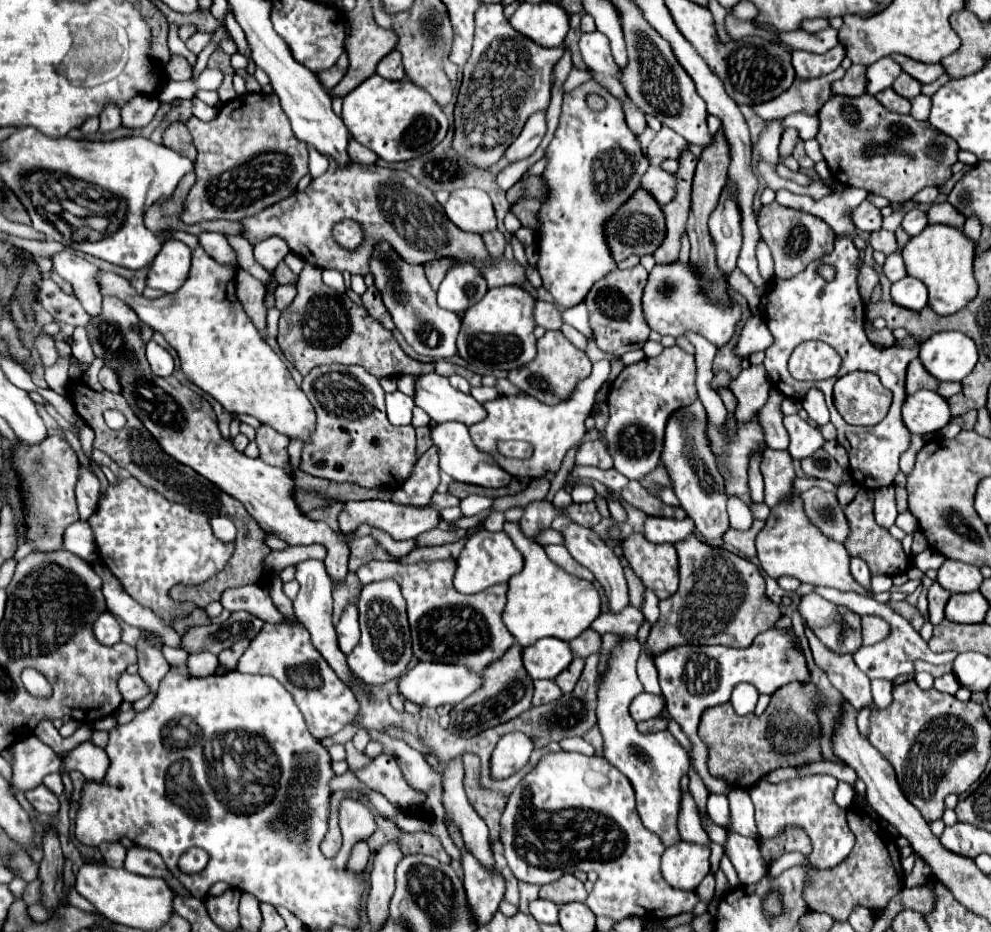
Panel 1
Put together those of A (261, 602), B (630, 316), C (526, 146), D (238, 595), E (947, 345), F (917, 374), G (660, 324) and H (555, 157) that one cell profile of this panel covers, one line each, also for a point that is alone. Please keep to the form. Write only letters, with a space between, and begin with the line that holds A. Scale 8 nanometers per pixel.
A D
B
C
E
F
G
H

